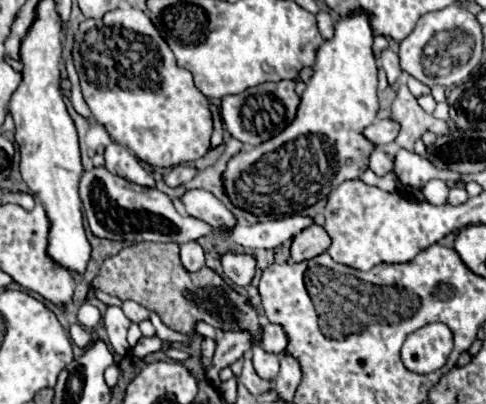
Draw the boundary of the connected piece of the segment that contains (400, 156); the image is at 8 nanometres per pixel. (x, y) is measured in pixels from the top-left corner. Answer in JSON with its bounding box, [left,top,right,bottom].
[393,150,459,190]

